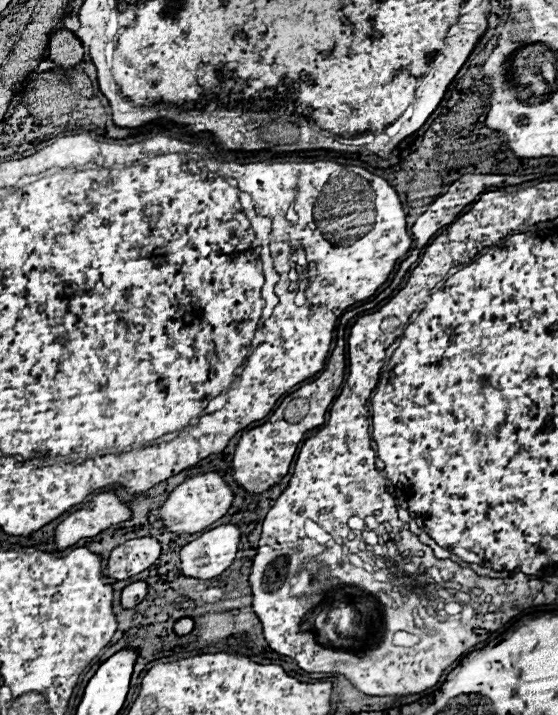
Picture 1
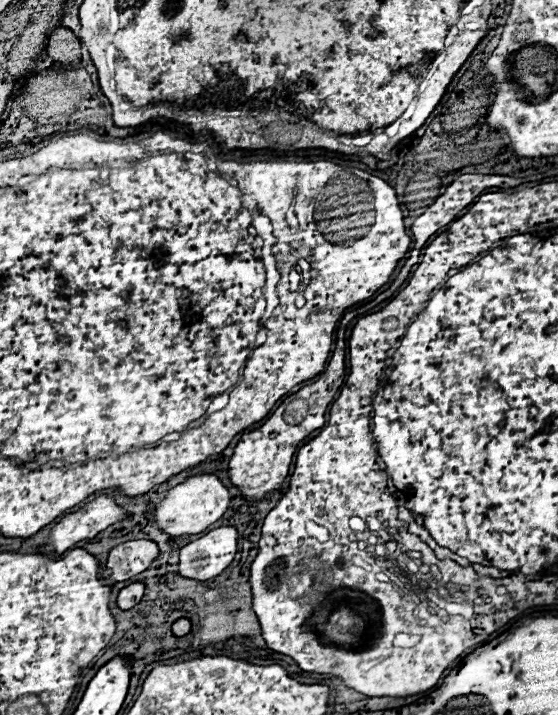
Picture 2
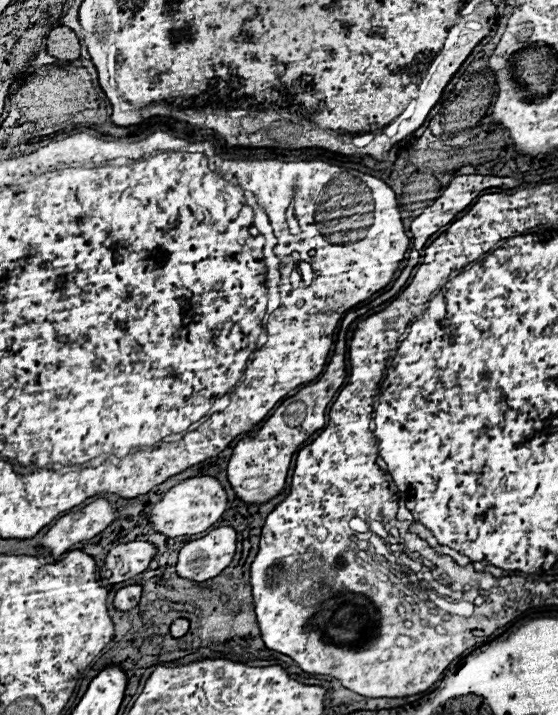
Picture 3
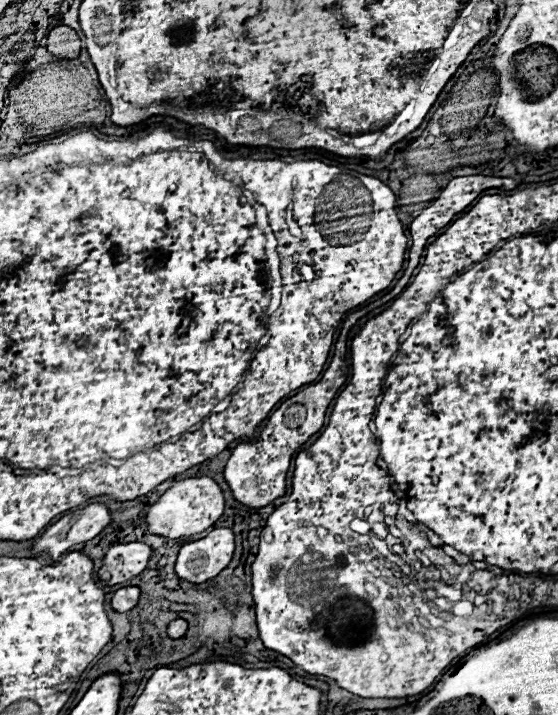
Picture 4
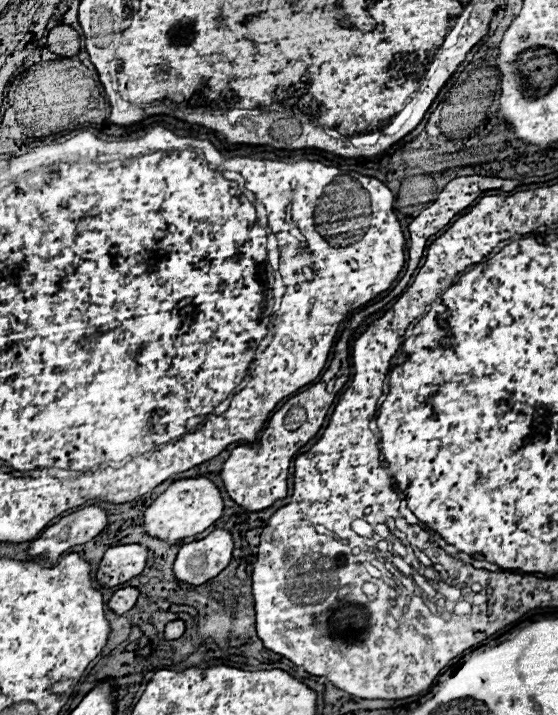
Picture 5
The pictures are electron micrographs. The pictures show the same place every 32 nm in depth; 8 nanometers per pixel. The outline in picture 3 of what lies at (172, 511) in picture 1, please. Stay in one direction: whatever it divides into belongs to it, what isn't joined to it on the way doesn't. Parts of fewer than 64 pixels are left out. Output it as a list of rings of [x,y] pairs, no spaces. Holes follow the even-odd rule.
[[[198,476],[198,478],[188,478],[172,486],[162,496],[162,500],[152,506],[150,524],[156,532],[168,538],[192,536],[210,528],[224,514],[224,510],[226,510],[226,492],[220,486],[220,482],[212,476]]]

